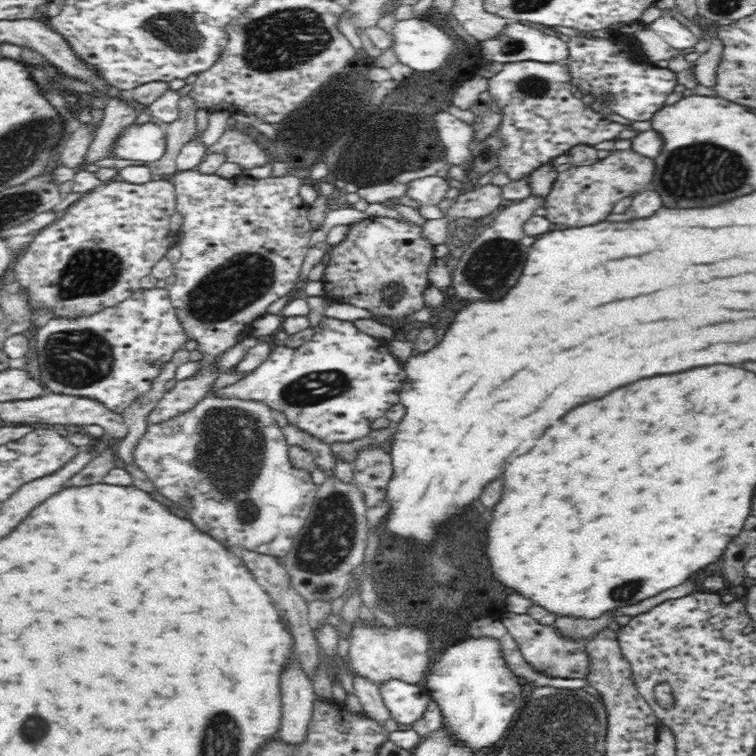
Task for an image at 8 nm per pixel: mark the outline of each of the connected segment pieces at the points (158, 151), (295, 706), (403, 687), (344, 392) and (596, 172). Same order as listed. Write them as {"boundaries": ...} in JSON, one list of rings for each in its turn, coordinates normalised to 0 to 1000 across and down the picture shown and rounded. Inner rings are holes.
{"boundaries":[[[[204,157],[198,161],[169,164],[143,196],[143,209],[190,213],[193,216],[212,212],[220,196],[216,165]]],[[[390,873],[388,884],[377,888],[376,897],[370,897],[372,960],[364,978],[386,989],[407,980],[407,960],[418,937],[413,902],[403,894]]],[[[516,899],[503,913],[524,955],[550,958],[561,947],[569,922],[561,906]]],[[[426,421],[426,429],[417,434],[415,443],[397,460],[384,463],[368,458],[356,472],[312,508],[299,511],[288,520],[310,522],[324,528],[344,529],[361,542],[376,544],[380,557],[386,557],[407,573],[437,583],[472,581],[488,570],[488,558],[508,552],[519,534],[529,532],[532,505],[537,500],[532,479],[513,460],[516,450],[495,446],[471,437],[463,426]]],[[[831,196],[810,198],[802,209],[796,209],[788,217],[759,220],[737,228],[728,254],[724,255],[721,287],[730,298],[743,296],[751,300],[769,300],[802,291],[802,283],[807,283],[816,265],[833,259],[836,254],[852,251],[854,243],[860,243],[868,225],[865,214],[865,210]]]]}

